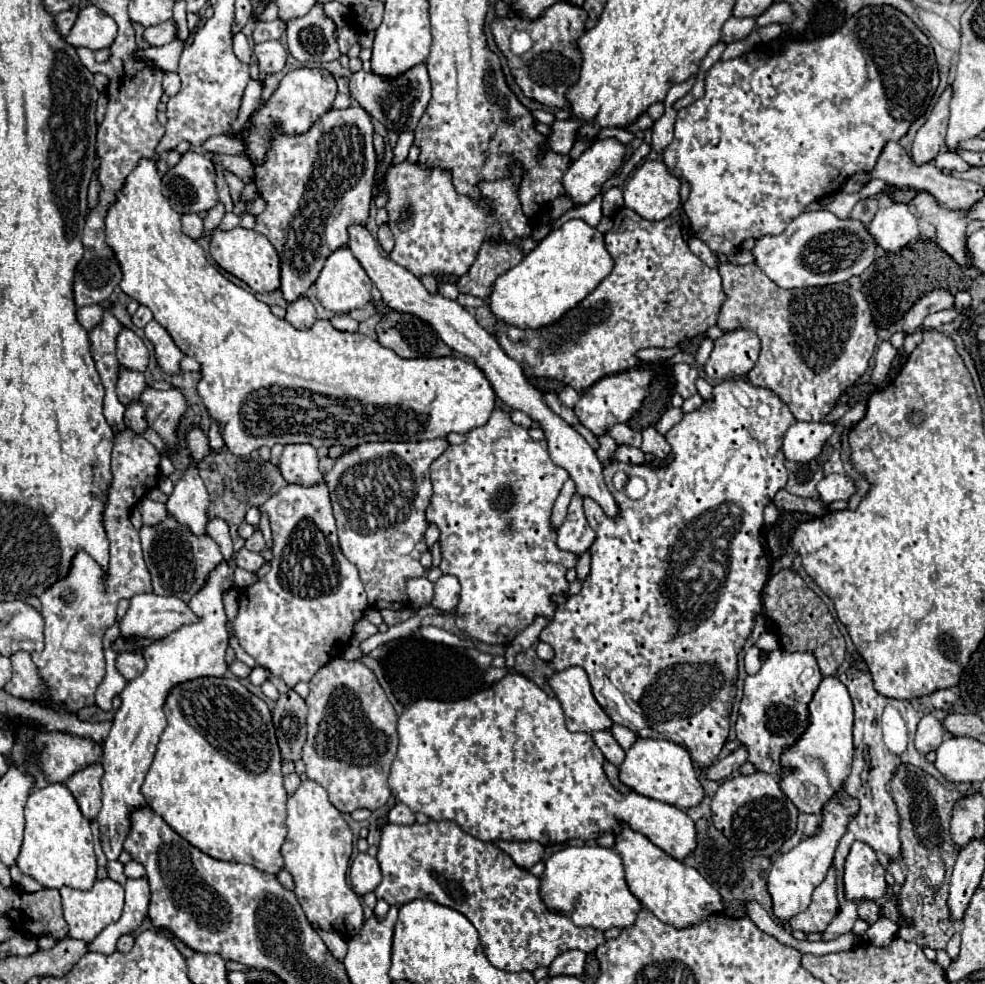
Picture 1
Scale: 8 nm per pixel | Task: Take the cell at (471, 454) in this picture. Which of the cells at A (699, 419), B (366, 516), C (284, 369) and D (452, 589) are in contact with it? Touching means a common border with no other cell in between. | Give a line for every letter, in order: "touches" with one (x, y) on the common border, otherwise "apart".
A: touches (553, 613)
B: touches (431, 482)
C: touches (481, 425)
D: touches (460, 587)

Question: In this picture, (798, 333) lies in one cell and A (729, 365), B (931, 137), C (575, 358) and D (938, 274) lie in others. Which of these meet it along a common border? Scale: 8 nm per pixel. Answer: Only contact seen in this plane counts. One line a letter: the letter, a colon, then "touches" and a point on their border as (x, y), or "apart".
A: touches (758, 339)
B: apart
C: touches (723, 292)
D: touches (870, 309)

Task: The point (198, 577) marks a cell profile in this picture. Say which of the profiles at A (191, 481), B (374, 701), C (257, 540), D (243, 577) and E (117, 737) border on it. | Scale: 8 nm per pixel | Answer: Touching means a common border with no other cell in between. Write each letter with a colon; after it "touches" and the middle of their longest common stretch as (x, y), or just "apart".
A: touches (185, 527)
B: apart
C: apart
D: apart
E: touches (206, 581)

